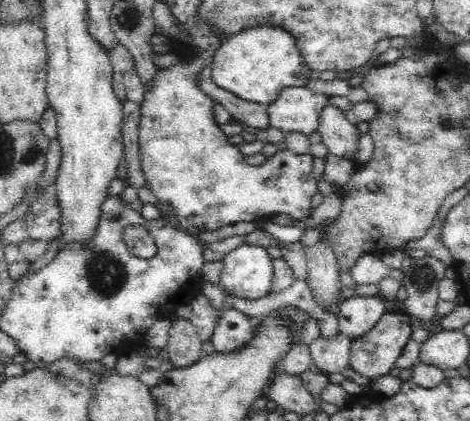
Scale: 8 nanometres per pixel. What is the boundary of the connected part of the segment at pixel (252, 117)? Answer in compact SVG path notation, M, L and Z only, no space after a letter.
M210 77L195 81L205 95L209 96L215 103L221 103L234 119L240 119L243 123L265 131L269 126L269 114L267 105L259 105L245 101L227 91L217 87Z

